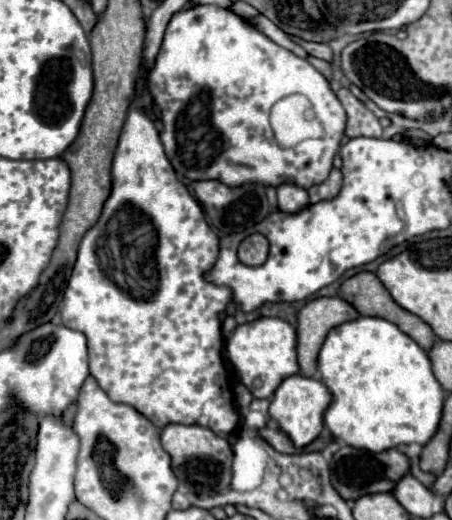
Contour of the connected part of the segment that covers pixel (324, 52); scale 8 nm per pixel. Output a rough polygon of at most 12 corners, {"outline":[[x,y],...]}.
{"outline":[[291,36],[293,42],[303,46],[315,58],[331,60],[329,44],[307,42]]}

